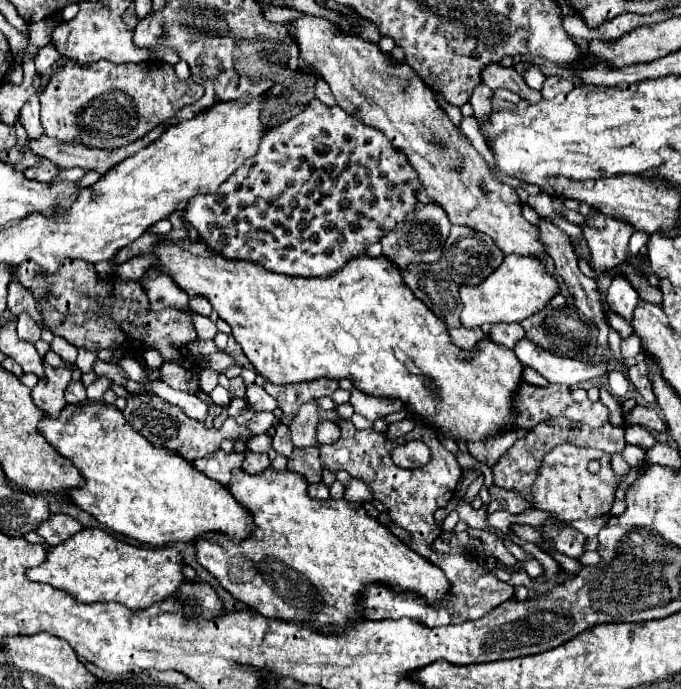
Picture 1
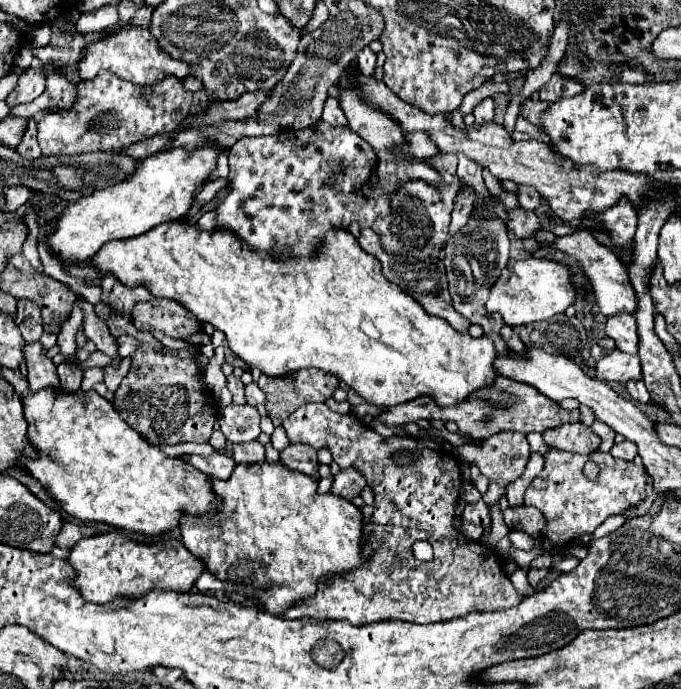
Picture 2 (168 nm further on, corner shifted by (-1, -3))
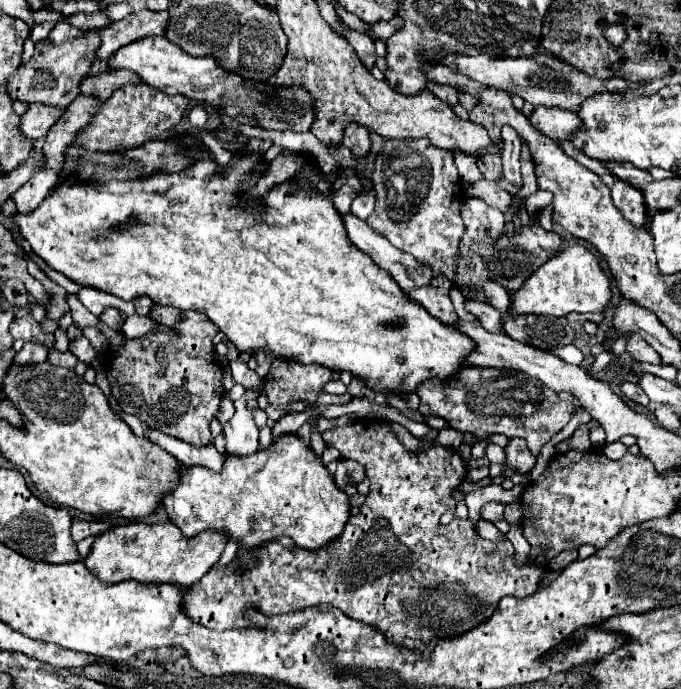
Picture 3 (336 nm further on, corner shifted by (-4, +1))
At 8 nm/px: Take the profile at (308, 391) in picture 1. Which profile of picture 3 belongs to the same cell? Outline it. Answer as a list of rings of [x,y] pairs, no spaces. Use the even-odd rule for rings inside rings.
[[[274,360],[264,378],[264,394],[270,406],[288,406],[292,402],[316,402],[324,384],[338,380],[340,372],[328,370],[320,364],[300,364]]]

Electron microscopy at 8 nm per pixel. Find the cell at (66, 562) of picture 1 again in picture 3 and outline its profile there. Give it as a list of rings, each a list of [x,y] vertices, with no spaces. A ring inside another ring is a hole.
[[[132,522],[124,526],[114,526],[108,532],[96,536],[84,564],[96,576],[96,580],[108,586],[124,580],[192,586],[200,582],[200,578],[218,562],[224,548],[226,548],[224,534],[218,534],[214,530],[206,530],[194,538],[184,538],[180,528],[172,522],[166,524]]]

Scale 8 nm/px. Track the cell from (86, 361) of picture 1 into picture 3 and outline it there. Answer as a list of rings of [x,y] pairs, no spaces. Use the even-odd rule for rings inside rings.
[[[68,294],[68,304],[70,304],[70,312],[72,312],[72,320],[74,320],[74,324],[82,330],[82,328],[86,328],[86,326],[96,326],[100,320],[98,320],[98,316],[94,316],[80,300],[78,300],[78,296],[74,296],[74,294]]]

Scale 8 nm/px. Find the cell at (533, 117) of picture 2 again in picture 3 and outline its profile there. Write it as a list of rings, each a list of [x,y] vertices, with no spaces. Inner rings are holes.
[[[536,106],[530,114],[530,124],[552,140],[568,140],[570,134],[582,126],[576,114],[570,110],[556,110],[556,106]]]

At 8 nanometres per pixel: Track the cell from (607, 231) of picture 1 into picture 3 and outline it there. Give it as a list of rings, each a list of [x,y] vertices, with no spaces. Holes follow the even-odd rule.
[[[616,178],[614,186],[612,186],[612,200],[614,200],[614,206],[622,212],[622,216],[628,222],[632,222],[634,226],[640,226],[640,228],[648,224],[648,214],[646,214],[642,192],[636,190],[632,184]]]

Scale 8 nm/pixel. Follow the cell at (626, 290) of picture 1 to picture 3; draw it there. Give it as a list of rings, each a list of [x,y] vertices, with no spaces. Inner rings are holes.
[[[628,332],[628,334],[624,334],[624,336],[626,336],[626,352],[628,352],[634,360],[648,362],[648,364],[660,364],[658,352],[656,352],[652,346],[648,346],[648,342],[644,342],[644,338],[640,338],[640,334]]]

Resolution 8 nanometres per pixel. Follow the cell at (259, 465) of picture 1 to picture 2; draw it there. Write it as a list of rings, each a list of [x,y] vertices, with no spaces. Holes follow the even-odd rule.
[[[257,440],[243,442],[243,444],[233,444],[231,446],[233,460],[239,464],[253,464],[253,462],[263,462],[265,460],[265,450]]]

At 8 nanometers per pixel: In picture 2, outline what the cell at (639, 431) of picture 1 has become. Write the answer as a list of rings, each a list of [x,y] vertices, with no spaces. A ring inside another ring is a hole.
[[[621,442],[621,444],[615,444],[611,448],[611,456],[613,458],[621,458],[621,460],[633,460],[637,456],[637,446],[633,446],[631,442]]]

